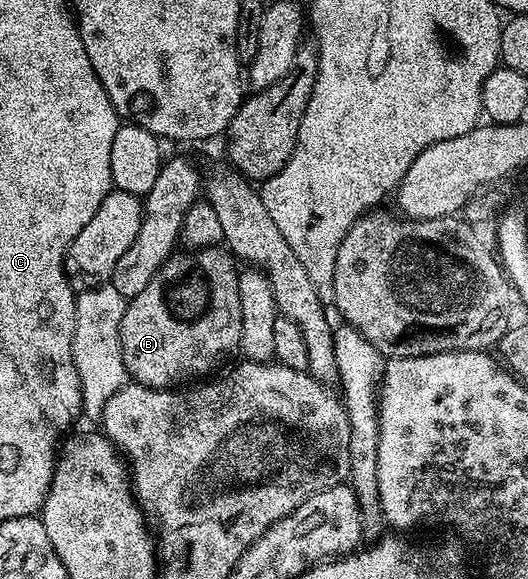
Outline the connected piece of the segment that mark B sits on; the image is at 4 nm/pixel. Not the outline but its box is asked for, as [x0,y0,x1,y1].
[119,247,241,388]

